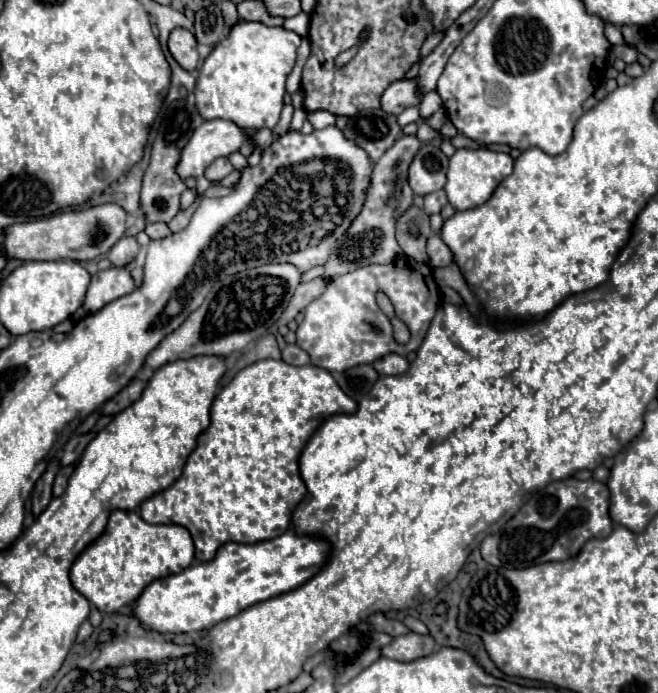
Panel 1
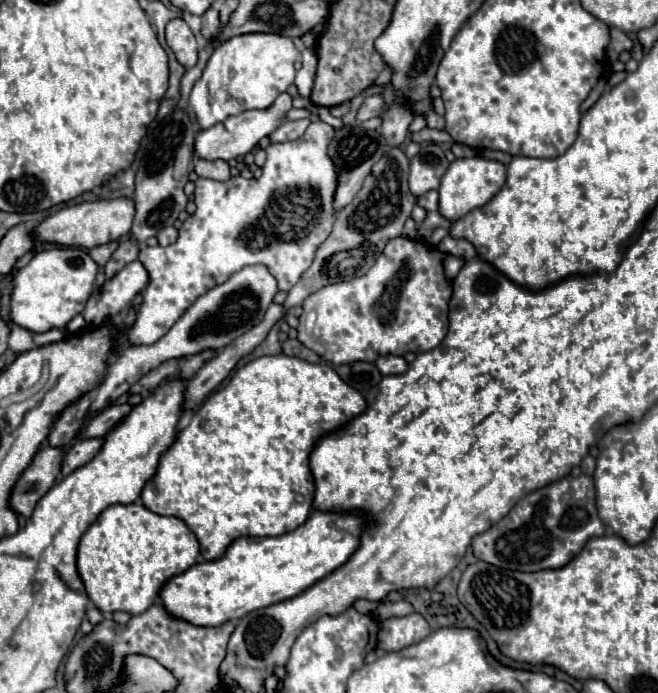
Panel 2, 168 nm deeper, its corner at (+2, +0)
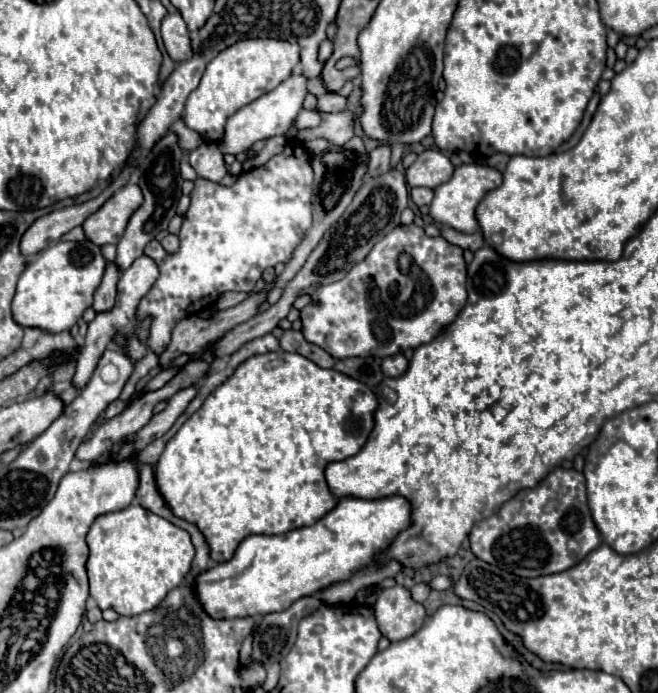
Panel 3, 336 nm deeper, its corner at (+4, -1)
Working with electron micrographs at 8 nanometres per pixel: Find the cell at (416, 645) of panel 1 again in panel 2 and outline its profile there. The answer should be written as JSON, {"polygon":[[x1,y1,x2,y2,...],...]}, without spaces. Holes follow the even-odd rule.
{"polygon":[[412,612,408,616,388,618,380,622,378,646,386,652,394,652,410,644,416,644,418,640,424,640,428,634,430,634,430,626,424,620,424,616,418,612]]}

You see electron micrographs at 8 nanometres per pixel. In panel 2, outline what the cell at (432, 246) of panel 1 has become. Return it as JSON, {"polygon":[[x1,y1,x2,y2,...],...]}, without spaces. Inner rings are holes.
{"polygon":[[446,236,440,244,438,244,440,250,452,254,452,256,464,256,466,260,472,260,476,256,476,248,464,240,464,238,454,238,454,236]]}

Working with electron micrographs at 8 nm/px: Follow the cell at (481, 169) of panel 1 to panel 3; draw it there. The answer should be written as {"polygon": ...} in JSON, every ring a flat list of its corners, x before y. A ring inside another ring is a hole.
{"polygon":[[470,163,470,165,460,165,454,169,454,175,450,177,450,181,442,183,434,193,434,201,430,203,430,217,442,225,448,225,448,227,454,227,456,231,462,231,462,233,474,233,478,231,478,223,476,223,476,217,474,217,474,209,476,205,480,203,480,199,500,187,502,183,502,173,494,167,488,167,488,165,478,165,478,163]]}

